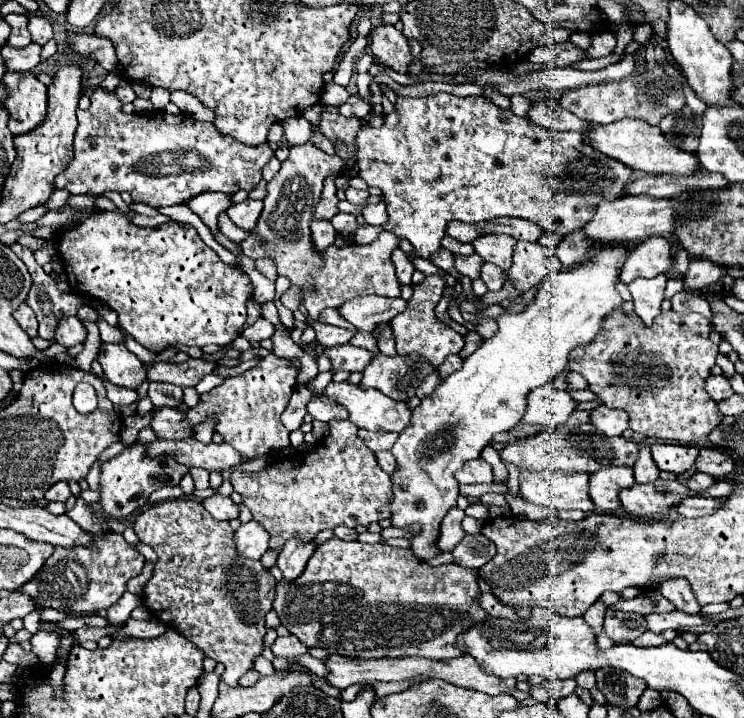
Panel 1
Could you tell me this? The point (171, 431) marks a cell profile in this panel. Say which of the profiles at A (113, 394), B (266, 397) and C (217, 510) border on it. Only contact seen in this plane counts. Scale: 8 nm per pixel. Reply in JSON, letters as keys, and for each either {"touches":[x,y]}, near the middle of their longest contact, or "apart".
{"A":"apart","B":{"touches":[184,420]},"C":"apart"}

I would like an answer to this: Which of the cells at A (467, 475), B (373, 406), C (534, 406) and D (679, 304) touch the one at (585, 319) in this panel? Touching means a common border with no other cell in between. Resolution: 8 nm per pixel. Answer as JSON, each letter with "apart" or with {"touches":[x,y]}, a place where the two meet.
{"A":{"touches":[461,467]},"B":{"touches":[409,423]},"C":{"touches":[526,398]},"D":"apart"}

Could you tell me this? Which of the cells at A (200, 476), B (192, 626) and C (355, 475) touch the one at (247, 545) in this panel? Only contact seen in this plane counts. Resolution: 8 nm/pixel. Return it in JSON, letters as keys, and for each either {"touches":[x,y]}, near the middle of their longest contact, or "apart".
{"A":"apart","B":{"touches":[240,552]},"C":{"touches":[264,529]}}

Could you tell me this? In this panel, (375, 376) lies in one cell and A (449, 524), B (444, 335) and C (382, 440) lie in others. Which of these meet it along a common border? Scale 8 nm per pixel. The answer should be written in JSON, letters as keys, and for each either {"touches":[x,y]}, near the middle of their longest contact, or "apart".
{"A":"apart","B":{"touches":[420,357]},"C":"apart"}

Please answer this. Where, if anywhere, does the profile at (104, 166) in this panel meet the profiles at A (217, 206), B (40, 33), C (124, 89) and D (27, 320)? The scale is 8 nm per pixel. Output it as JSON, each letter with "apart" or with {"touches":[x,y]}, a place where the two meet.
{"A":{"touches":[209,191]},"B":"apart","C":{"touches":[118,98]},"D":"apart"}

